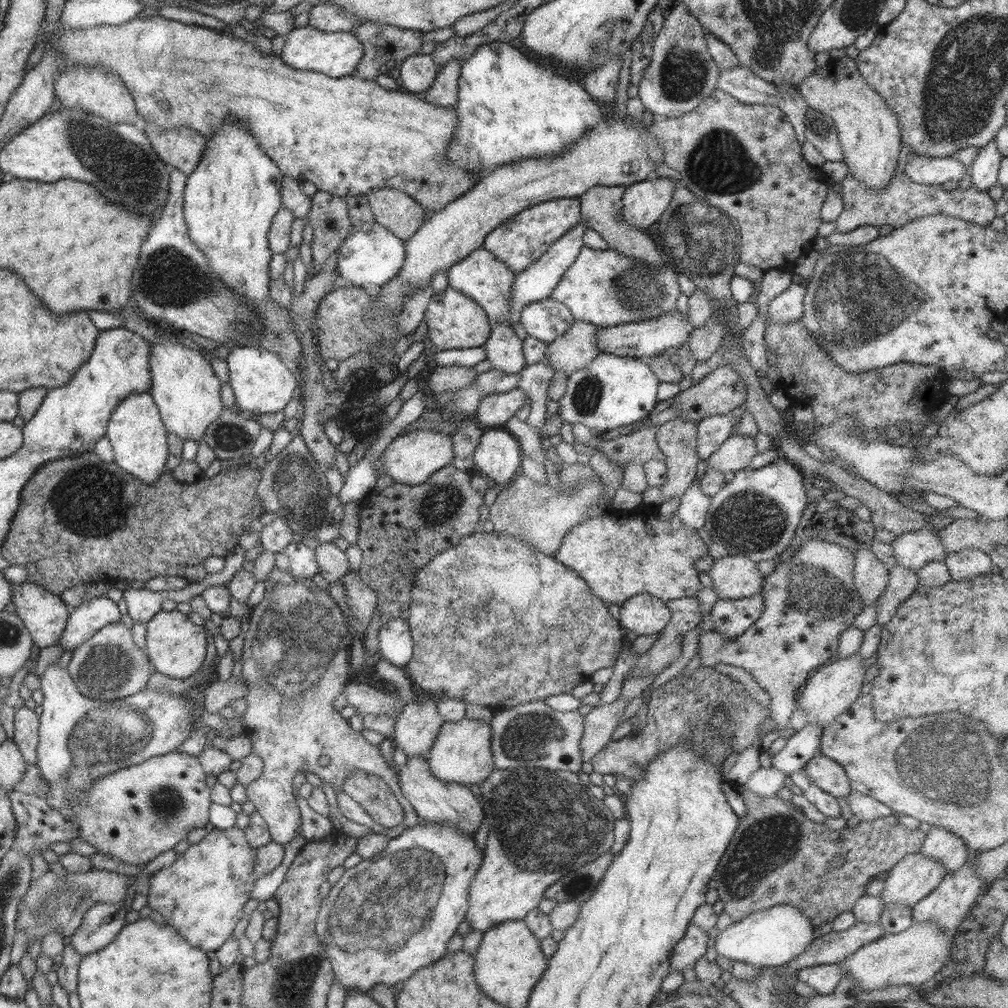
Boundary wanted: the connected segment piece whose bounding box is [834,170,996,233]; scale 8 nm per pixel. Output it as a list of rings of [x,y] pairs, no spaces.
[[[900,170],[895,172],[884,190],[871,189],[863,182],[857,181],[852,173],[848,173],[841,183],[843,209],[834,219],[835,231],[838,232],[847,233],[859,226],[881,227],[890,224],[899,227],[915,218],[934,213],[990,226],[996,216],[996,200],[993,200],[987,192],[979,191],[973,184],[967,189],[944,190],[939,184],[918,184]]]

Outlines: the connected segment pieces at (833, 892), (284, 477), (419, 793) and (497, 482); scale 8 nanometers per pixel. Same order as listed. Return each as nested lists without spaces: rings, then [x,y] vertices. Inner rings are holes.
[[[736,781],[728,783],[742,796],[747,812],[739,818],[734,837],[716,868],[712,886],[719,892],[724,911],[735,922],[757,910],[789,904],[803,910],[816,930],[826,920],[832,922],[841,912],[851,911],[858,898],[865,894],[870,878],[874,879],[878,872],[892,870],[906,855],[920,851],[927,836],[920,828],[912,830],[902,826],[894,814],[860,822],[853,830],[832,830],[824,823],[812,822],[791,800],[782,800],[778,795],[763,797]],[[838,857],[844,859],[844,865],[832,867],[830,862]]]
[[[296,431],[292,433],[290,443],[261,470],[262,479],[257,486],[257,493],[266,512],[284,516],[292,533],[300,534],[302,538],[319,540],[320,543],[330,543],[341,536],[345,506],[328,490],[327,478],[323,471],[314,460],[304,439]]]
[[[427,755],[407,757],[407,762],[399,770],[399,783],[403,795],[410,801],[422,822],[428,824],[454,824],[458,831],[474,836],[482,825],[485,814],[482,809],[481,799],[475,796],[468,786],[457,782],[448,782],[436,778],[431,773]]]
[[[487,427],[471,458],[480,468],[480,475],[486,477],[491,486],[500,489],[521,472],[523,456],[518,438],[509,430]]]

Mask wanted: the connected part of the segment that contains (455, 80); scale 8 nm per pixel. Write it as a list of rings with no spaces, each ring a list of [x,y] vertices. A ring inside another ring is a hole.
[[[454,57],[439,67],[432,86],[424,93],[418,94],[421,99],[443,107],[456,107],[458,104],[459,78],[463,65],[462,59]]]

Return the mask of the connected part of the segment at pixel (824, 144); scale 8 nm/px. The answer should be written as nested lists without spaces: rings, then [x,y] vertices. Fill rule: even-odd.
[[[809,108],[806,129],[807,141],[815,146],[826,161],[843,161],[845,159],[845,154],[832,118],[813,108]]]

